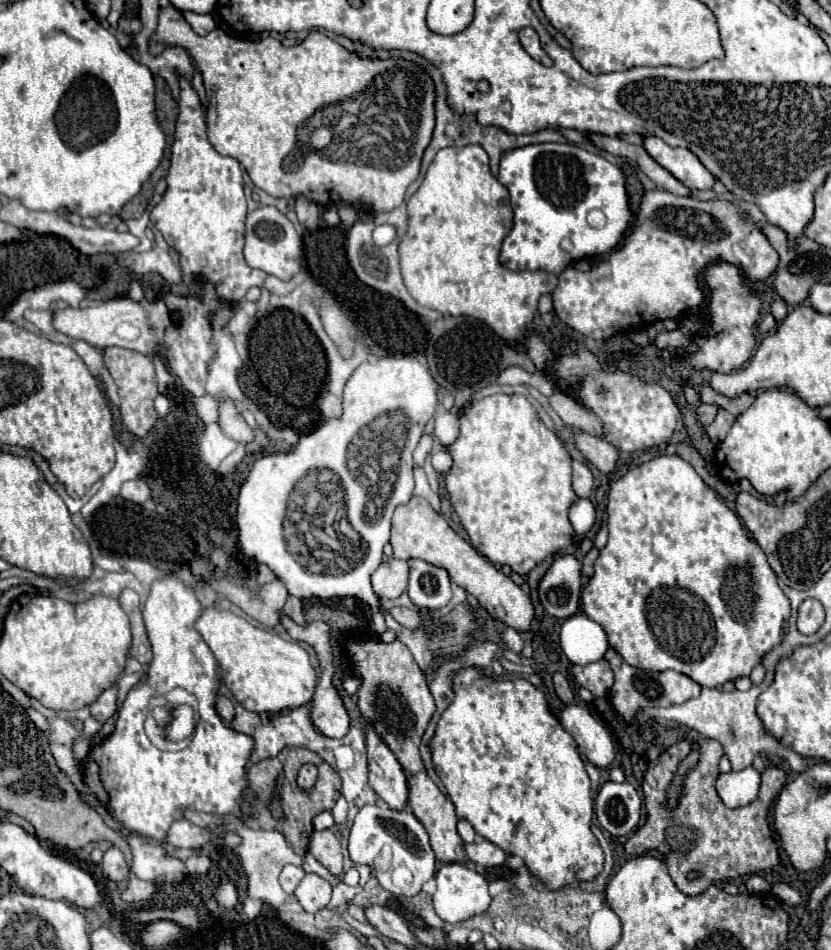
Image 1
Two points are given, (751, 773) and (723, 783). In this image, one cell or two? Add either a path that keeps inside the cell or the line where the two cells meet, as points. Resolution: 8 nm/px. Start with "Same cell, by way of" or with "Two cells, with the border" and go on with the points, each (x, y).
Same cell, by way of (725, 777)

